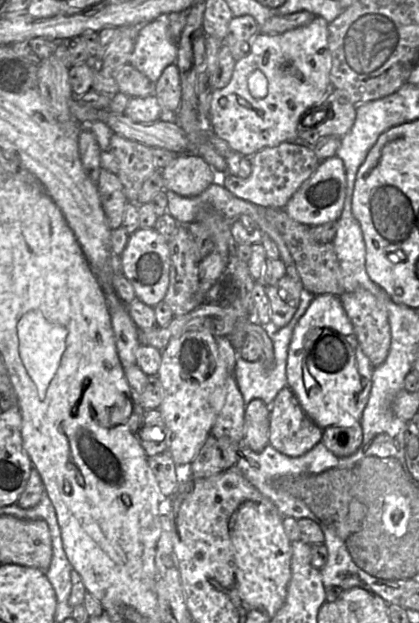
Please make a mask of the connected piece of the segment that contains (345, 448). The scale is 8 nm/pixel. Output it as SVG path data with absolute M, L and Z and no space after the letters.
M360 424L327 427L323 429L321 443L337 457L353 455L361 446L363 433Z

